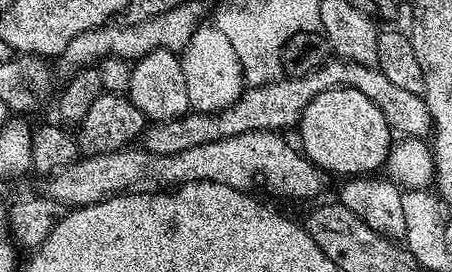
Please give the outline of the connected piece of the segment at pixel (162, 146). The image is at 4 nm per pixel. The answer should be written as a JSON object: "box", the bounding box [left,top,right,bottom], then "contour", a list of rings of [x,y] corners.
{"box":[140,56,434,154],"contour":[[[334,56],[323,62],[314,71],[299,78],[282,76],[263,86],[243,89],[242,95],[223,110],[217,110],[211,114],[188,112],[183,118],[150,122],[142,131],[140,142],[144,149],[153,154],[175,154],[184,152],[184,148],[212,144],[212,140],[224,140],[228,136],[240,136],[244,132],[253,130],[286,132],[289,126],[290,129],[297,127],[298,122],[302,119],[304,108],[308,108],[308,104],[320,92],[340,88],[364,92],[364,96],[368,96],[368,100],[372,100],[372,104],[376,104],[376,108],[380,108],[380,112],[384,112],[384,120],[388,120],[391,131],[395,135],[423,140],[431,137],[434,121],[428,112],[428,104],[423,95],[408,92],[406,89],[392,84],[392,80],[388,80],[388,76],[384,76],[384,72],[380,72],[377,66],[356,64]]]}

